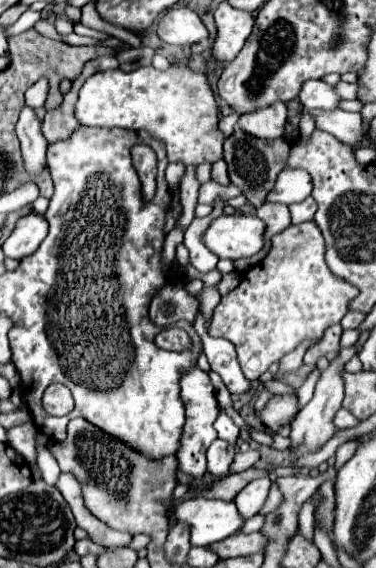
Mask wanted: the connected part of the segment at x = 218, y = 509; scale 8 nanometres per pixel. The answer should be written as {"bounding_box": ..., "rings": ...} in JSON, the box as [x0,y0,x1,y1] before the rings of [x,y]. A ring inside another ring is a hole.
{"bounding_box":[172,497,244,547],"rings":[[[202,497],[184,499],[174,505],[172,521],[188,525],[192,547],[222,541],[230,537],[236,529],[240,529],[244,523],[234,503]]]}

